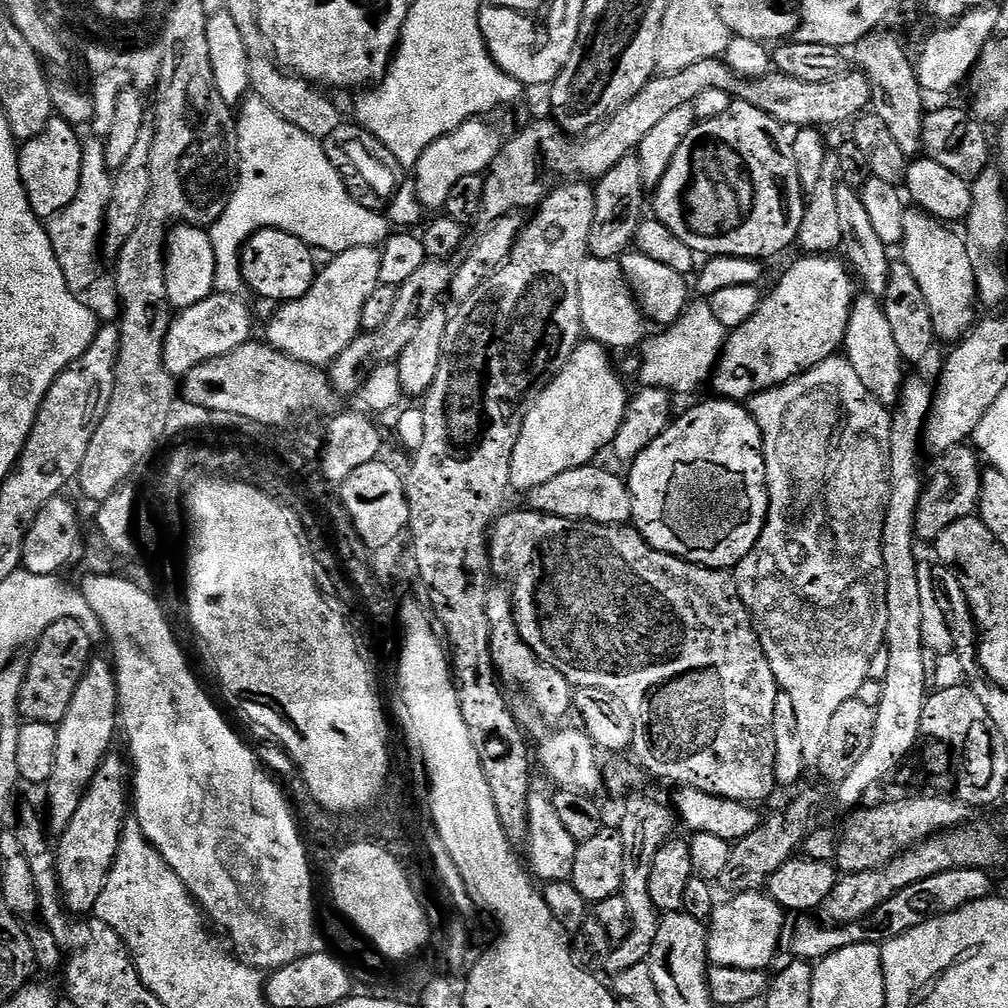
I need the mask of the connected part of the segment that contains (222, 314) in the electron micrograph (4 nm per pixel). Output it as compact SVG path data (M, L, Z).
M213 294L194 306L179 309L173 315L164 343L164 365L171 376L183 378L207 360L228 355L253 339L252 316L242 301L240 296Z

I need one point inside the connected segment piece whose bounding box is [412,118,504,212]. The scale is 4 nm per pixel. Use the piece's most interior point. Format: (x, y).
(468, 150)

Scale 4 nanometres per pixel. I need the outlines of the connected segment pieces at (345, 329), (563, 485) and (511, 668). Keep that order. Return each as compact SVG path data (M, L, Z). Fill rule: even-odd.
M358 246L354 250L335 253L328 265L321 267L316 273L316 280L310 290L301 300L290 300L279 305L276 317L268 324L267 343L278 351L292 356L296 360L317 366L331 365L361 335L360 323L364 320L364 311L372 300L376 288L381 287L380 282L380 248L367 248Z
M595 463L584 464L580 468L566 470L566 474L558 474L558 478L550 478L550 482L542 482L542 486L531 488L526 494L527 507L531 511L558 518L627 525L632 518L632 499L627 479L596 467Z
M496 584L489 588L486 596L487 621L491 628L491 656L496 671L503 683L524 686L533 706L546 720L560 720L571 711L574 704L574 688L549 664L542 663L526 646L515 620L513 589L506 584Z

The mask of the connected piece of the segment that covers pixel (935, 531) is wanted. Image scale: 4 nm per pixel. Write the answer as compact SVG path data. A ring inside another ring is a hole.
M972 446L951 448L937 460L940 461L936 464L936 473L929 480L927 477L916 511L916 538L920 542L935 542L946 526L954 526L954 522L973 515L980 506L982 460L977 449Z

